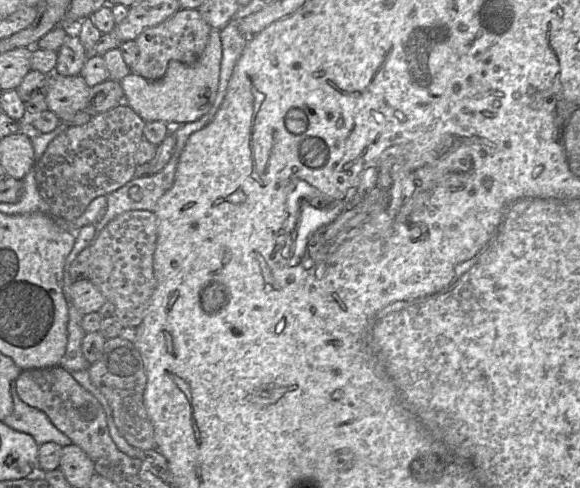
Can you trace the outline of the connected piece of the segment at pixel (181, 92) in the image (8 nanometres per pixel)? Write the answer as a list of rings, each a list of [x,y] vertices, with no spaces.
[[[211,29],[206,47],[193,64],[171,61],[160,80],[146,80],[130,72],[121,81],[124,102],[146,123],[161,121],[169,126],[179,126],[200,119],[211,108],[219,85],[222,44],[220,30]]]

